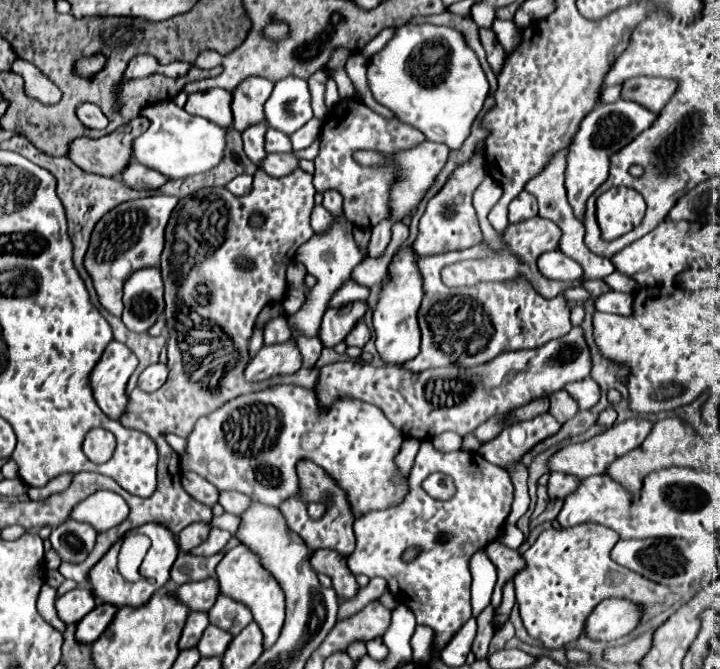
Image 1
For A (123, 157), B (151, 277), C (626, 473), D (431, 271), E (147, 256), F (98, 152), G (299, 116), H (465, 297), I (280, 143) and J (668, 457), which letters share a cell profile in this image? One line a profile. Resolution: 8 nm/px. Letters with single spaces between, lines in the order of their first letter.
A F
B
C J
D H
E
G
I

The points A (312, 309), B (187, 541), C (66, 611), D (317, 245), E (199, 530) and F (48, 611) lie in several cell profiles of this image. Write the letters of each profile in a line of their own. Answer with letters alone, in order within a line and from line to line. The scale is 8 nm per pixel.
A D
B E
C
F

